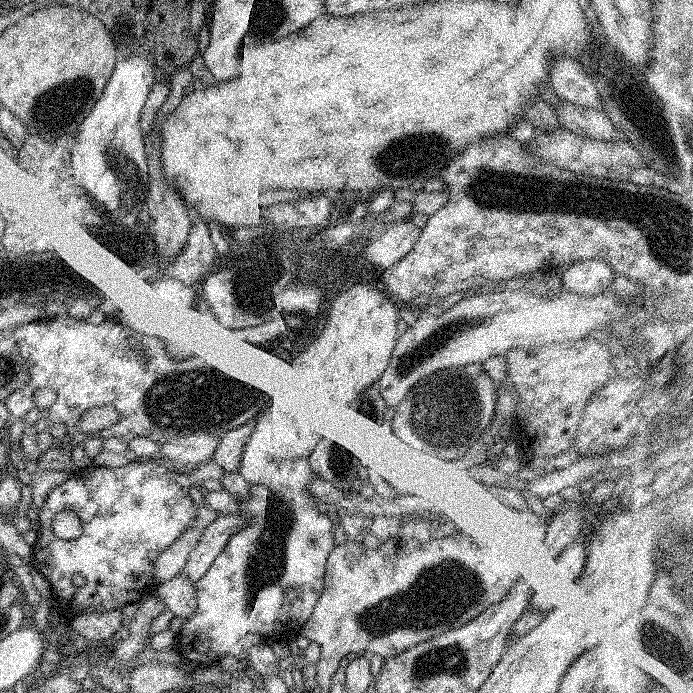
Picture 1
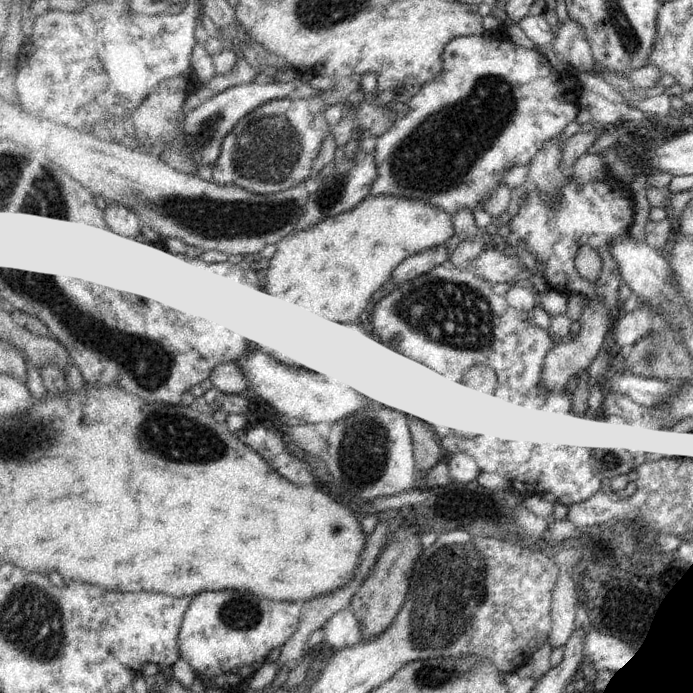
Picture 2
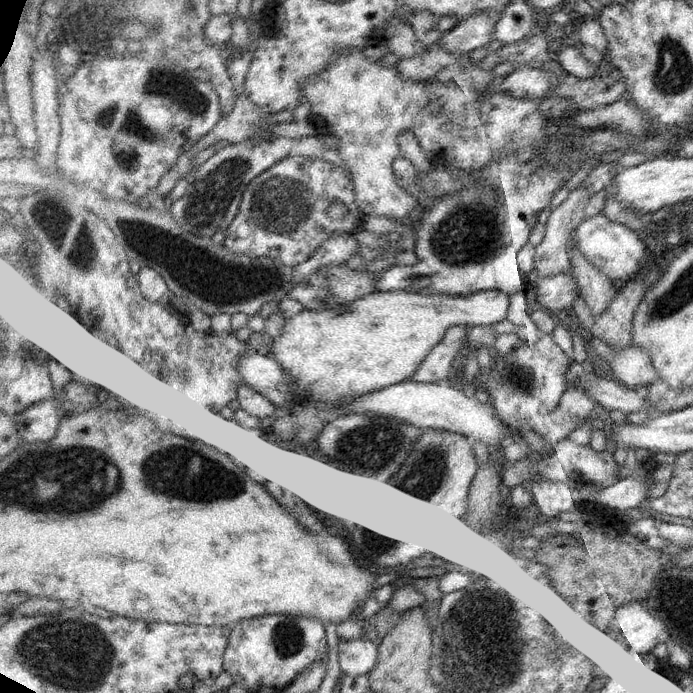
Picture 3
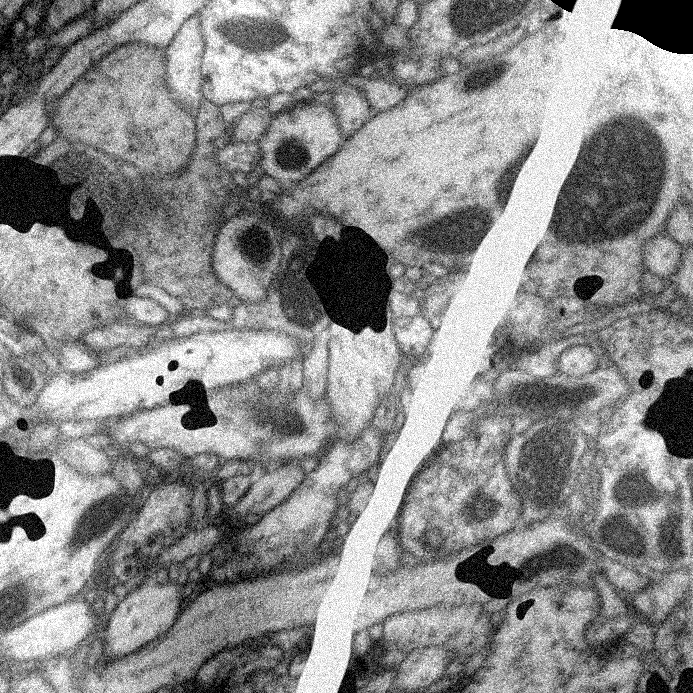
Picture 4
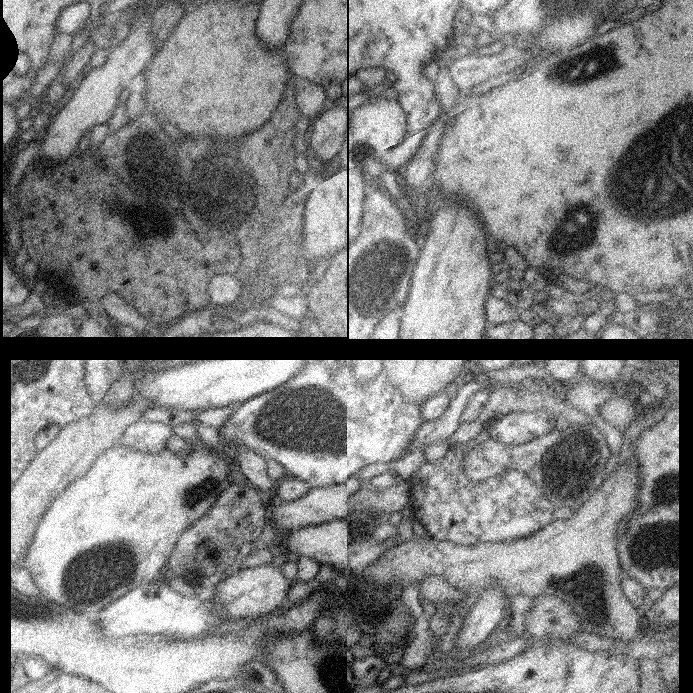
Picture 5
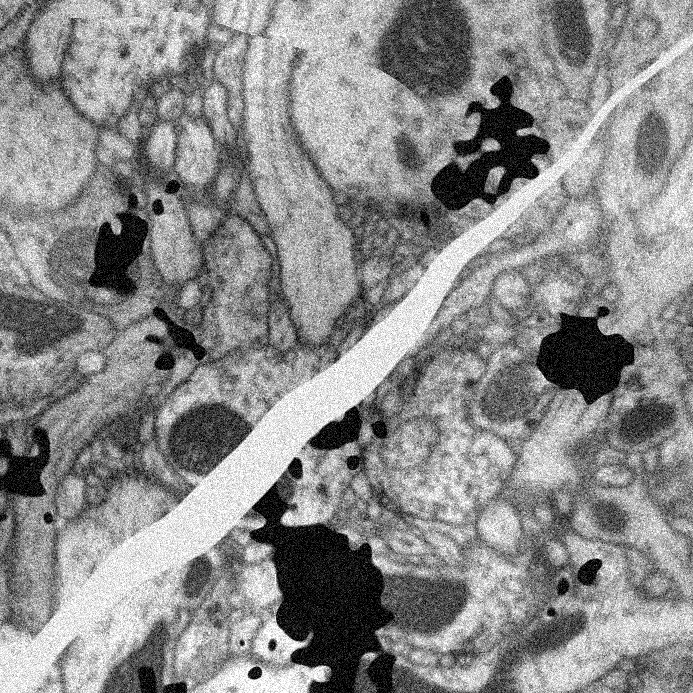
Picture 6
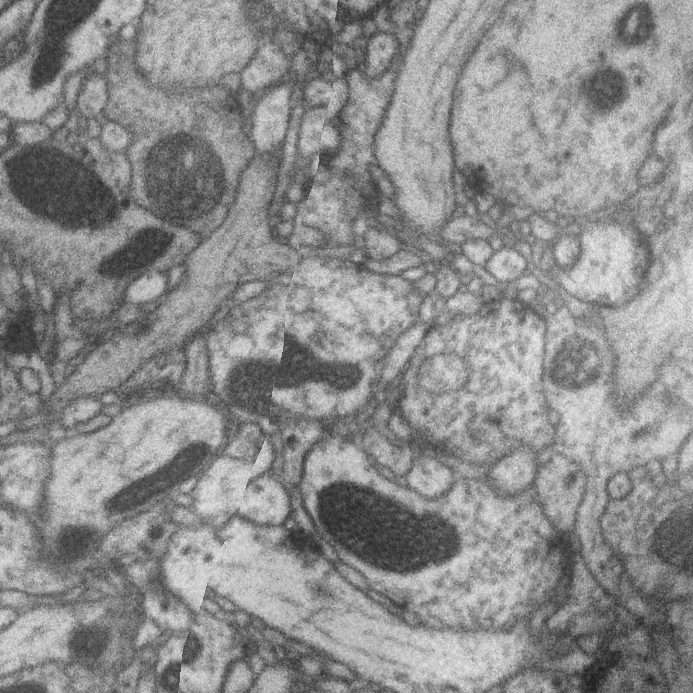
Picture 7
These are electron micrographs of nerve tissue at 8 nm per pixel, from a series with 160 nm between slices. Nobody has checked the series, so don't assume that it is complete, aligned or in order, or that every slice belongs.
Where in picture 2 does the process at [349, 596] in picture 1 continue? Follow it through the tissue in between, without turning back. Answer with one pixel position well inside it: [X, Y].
[324, 22]

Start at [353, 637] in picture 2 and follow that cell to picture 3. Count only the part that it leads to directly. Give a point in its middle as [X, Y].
[356, 657]

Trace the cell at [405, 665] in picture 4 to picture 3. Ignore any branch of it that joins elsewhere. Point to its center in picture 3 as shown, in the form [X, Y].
[414, 68]

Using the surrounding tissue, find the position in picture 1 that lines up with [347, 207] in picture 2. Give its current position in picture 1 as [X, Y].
[348, 390]

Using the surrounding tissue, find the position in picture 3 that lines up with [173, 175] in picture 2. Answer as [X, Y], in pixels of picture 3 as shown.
[191, 225]

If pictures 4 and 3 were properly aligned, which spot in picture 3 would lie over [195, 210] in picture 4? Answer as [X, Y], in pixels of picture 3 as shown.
[399, 601]

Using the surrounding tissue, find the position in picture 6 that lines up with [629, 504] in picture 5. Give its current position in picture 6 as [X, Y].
[590, 409]

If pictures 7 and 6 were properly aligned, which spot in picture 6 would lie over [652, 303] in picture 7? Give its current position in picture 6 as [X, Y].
[613, 318]

